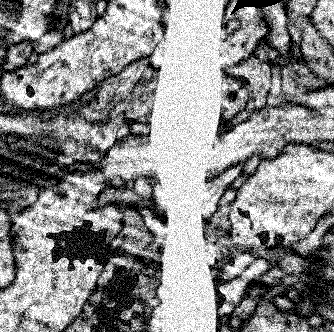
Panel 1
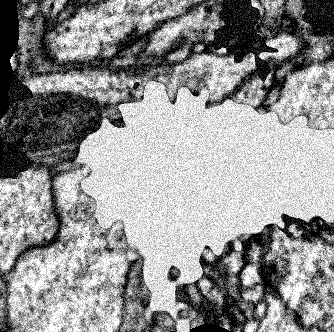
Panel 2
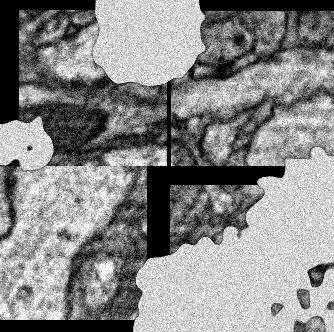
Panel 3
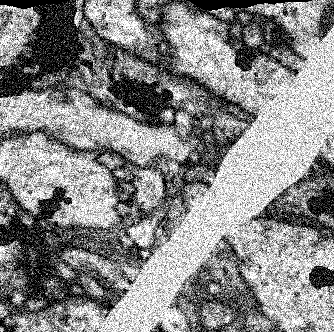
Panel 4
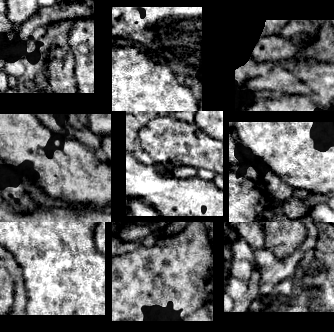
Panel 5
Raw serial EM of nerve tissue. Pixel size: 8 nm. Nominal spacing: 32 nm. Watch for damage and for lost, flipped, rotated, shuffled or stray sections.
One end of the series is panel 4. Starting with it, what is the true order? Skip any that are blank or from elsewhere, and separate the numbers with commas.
4, 3, 1, 5, 2

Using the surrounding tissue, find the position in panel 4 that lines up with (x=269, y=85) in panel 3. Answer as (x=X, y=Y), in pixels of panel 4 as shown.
(x=105, y=133)

